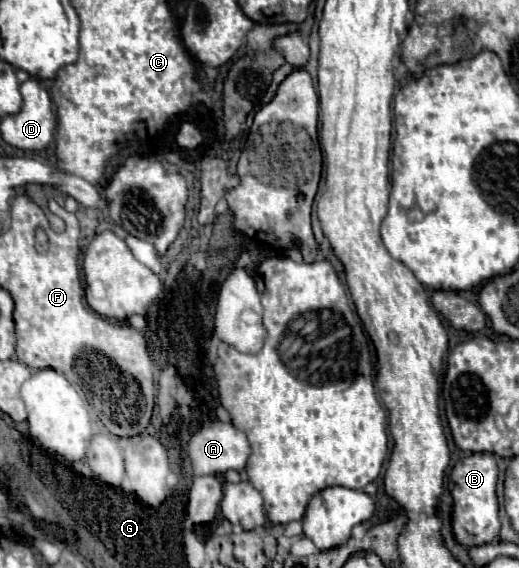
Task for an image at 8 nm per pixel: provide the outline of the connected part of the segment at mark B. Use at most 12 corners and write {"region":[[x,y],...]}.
{"region":[[459,460],[449,476],[453,534],[463,546],[501,528],[497,460]]}

